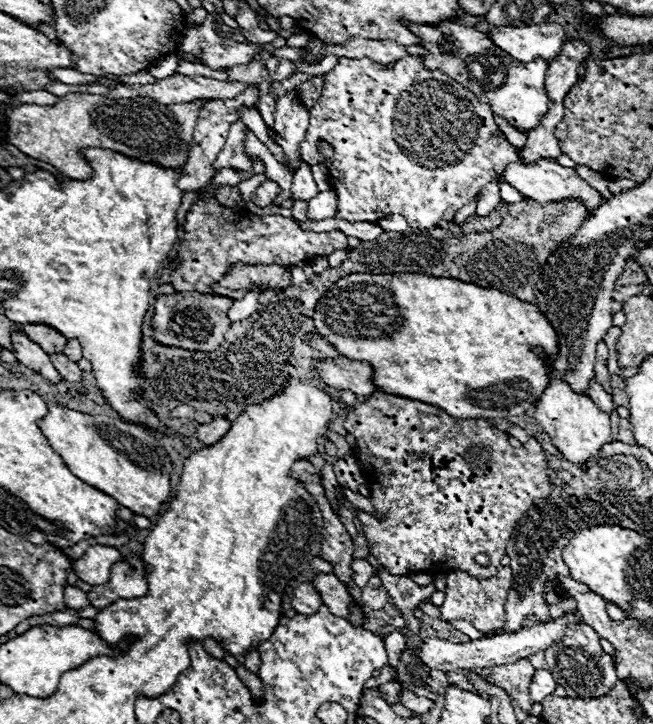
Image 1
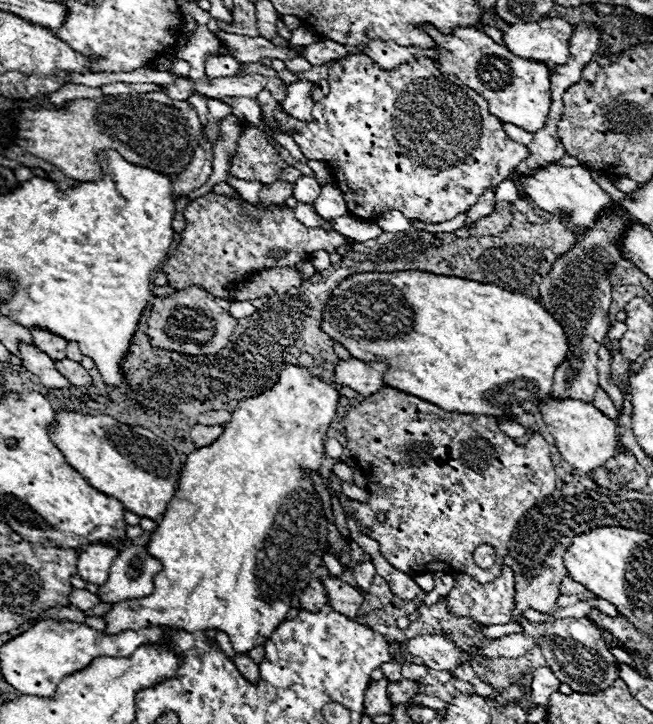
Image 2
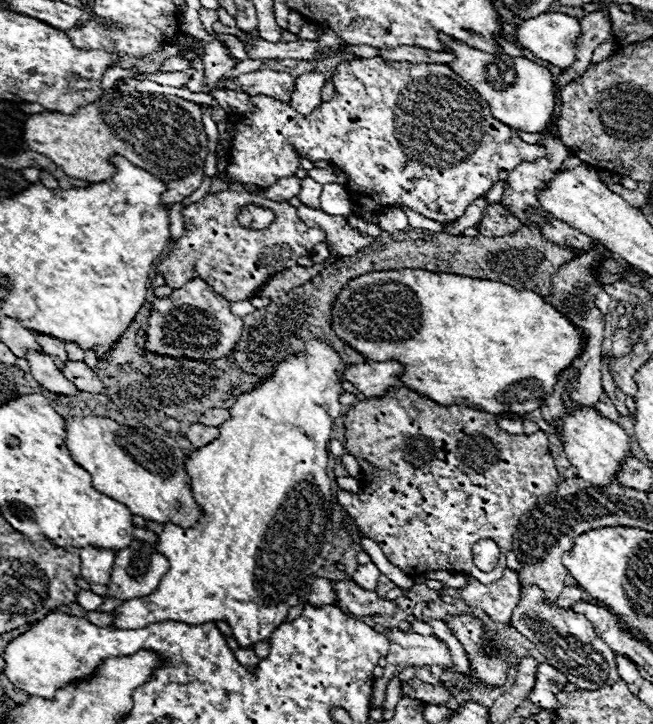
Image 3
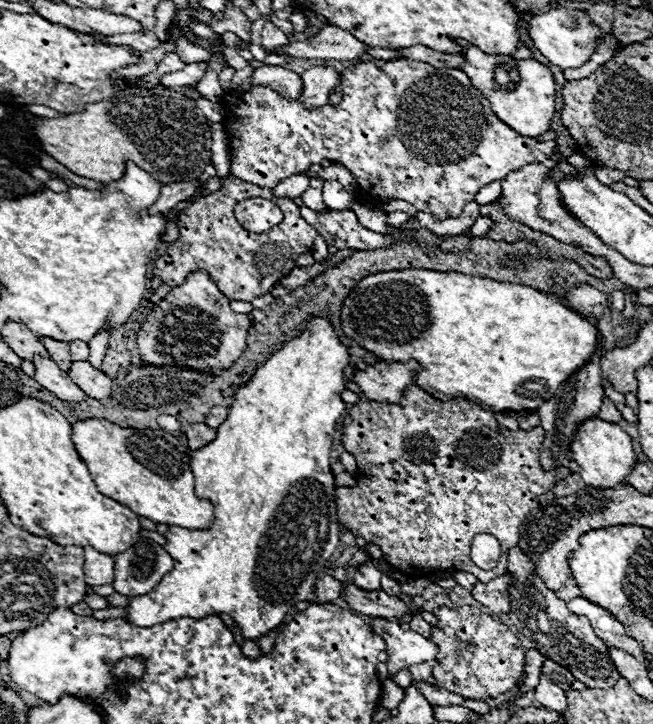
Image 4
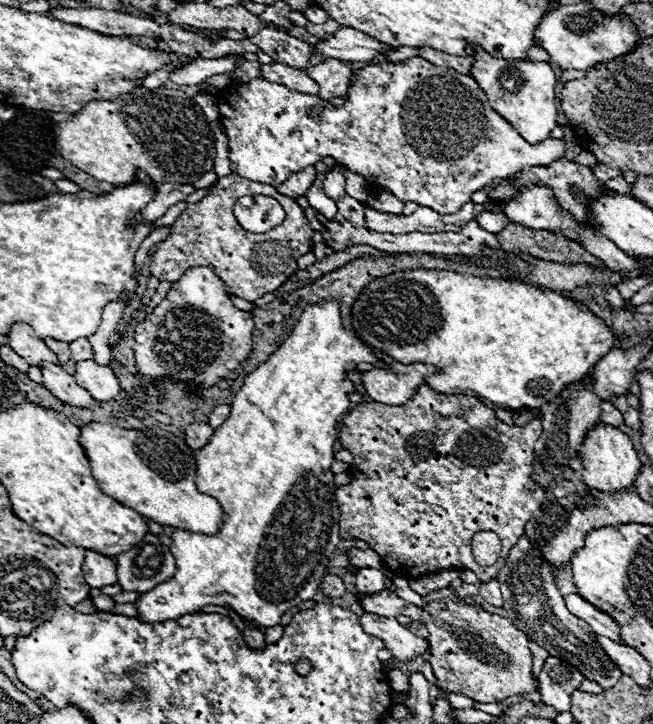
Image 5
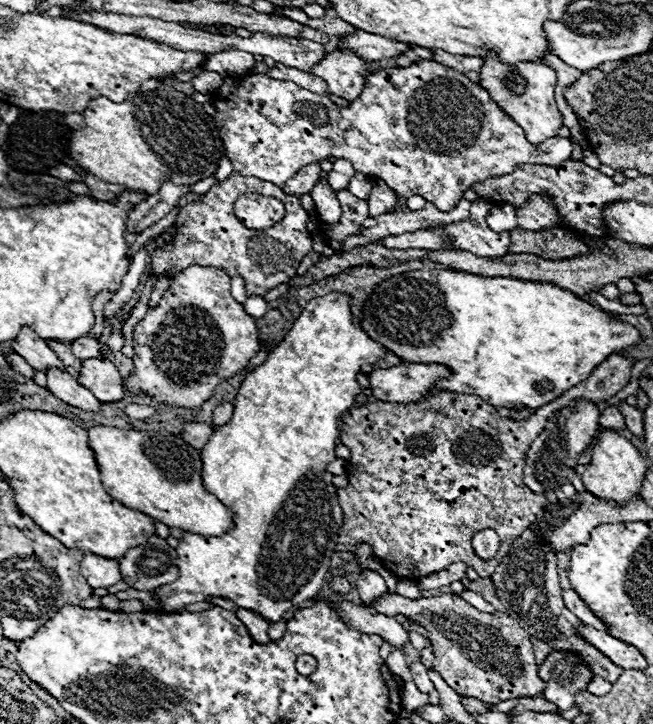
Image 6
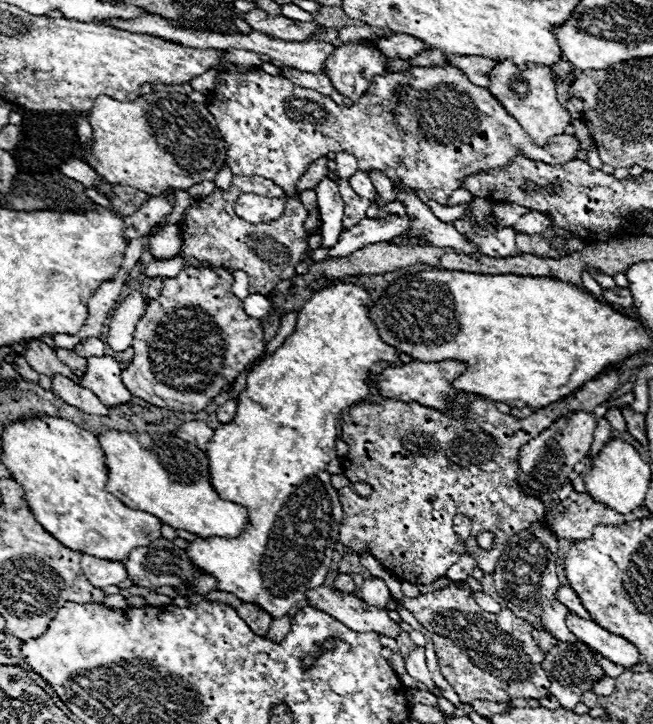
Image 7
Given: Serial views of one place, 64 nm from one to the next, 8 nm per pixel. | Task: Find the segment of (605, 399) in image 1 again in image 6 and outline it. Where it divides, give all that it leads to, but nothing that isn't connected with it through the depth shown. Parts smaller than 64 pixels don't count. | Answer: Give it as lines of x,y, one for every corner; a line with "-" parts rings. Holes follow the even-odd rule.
608,406
608,408
604,408
602,414
600,414
600,426
602,426
602,428
620,430
620,428
624,428
626,424
624,424
624,418
622,418
622,414
618,412
618,408
616,408
616,406

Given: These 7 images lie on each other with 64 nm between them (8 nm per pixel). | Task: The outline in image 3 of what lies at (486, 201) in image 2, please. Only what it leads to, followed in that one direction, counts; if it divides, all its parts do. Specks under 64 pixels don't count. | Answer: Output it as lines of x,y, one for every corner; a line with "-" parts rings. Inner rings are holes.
478,198
476,202
472,202
472,206
468,206
468,210
464,212
464,216
460,216
446,232
448,232
448,234
462,234
466,228
476,226
476,224
480,222
480,218
484,216
486,208
488,208
486,198

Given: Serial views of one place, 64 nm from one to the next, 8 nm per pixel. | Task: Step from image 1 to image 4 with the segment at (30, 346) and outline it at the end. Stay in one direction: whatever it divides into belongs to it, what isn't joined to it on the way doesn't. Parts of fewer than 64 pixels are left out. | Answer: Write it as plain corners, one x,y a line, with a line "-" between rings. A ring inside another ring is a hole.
34,356
32,364
34,364
34,368
36,368
36,374
34,374
36,382
40,382
48,392
56,394
58,398
68,398
68,402
76,402
76,400
80,400
80,398
86,396
86,394
68,378
68,374
56,366
54,360
42,358
42,356

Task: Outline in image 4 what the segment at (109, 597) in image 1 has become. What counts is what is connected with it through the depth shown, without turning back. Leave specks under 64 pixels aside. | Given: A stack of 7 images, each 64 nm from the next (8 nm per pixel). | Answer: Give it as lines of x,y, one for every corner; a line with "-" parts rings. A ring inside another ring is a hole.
140,538
126,552
116,554
114,562
112,588
130,598
152,592
162,576
172,570
170,554
148,538

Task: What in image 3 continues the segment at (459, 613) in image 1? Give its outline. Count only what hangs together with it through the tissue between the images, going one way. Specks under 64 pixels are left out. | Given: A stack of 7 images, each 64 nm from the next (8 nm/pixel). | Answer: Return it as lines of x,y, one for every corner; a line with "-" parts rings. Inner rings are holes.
506,568
504,576
492,584
482,584
476,578
468,578
468,584
458,588
458,598
462,598
474,612
482,610
492,622
508,624
520,600
520,584
516,572

